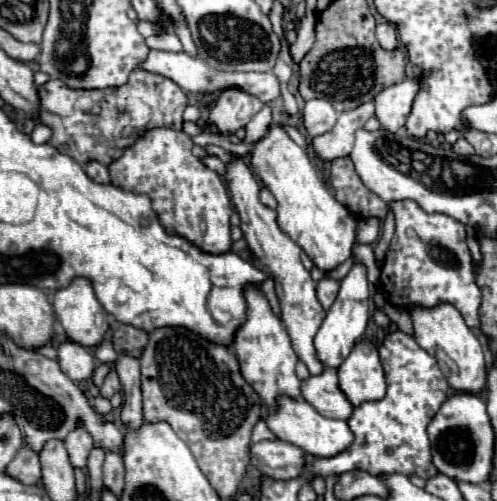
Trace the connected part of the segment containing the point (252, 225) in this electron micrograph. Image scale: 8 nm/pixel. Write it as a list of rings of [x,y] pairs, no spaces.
[[[239,156],[231,158],[225,164],[225,168],[227,168],[227,172],[225,172],[227,190],[231,196],[231,202],[235,204],[235,210],[241,218],[243,236],[247,240],[247,246],[255,252],[259,262],[267,268],[269,276],[275,280],[275,292],[277,292],[277,298],[281,304],[281,318],[283,318],[287,334],[291,336],[293,348],[295,348],[299,360],[307,364],[311,374],[321,374],[323,364],[317,360],[315,348],[313,348],[313,336],[317,334],[317,330],[325,318],[325,310],[315,294],[317,282],[311,278],[309,270],[305,270],[305,266],[301,264],[301,248],[277,224],[277,212],[267,208],[259,200],[261,186],[255,180],[249,166],[243,162],[243,158],[239,158]]]

